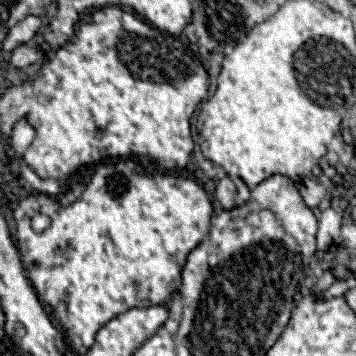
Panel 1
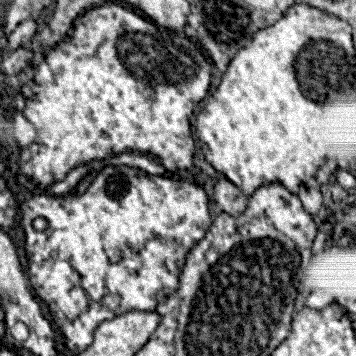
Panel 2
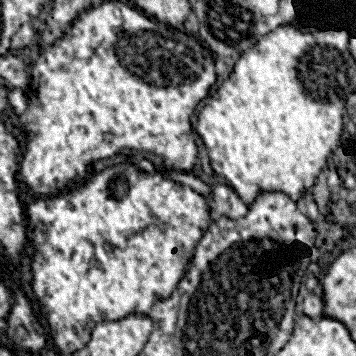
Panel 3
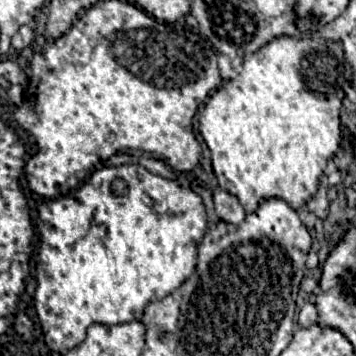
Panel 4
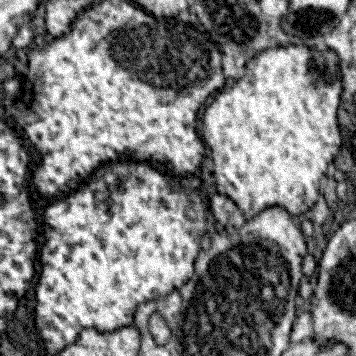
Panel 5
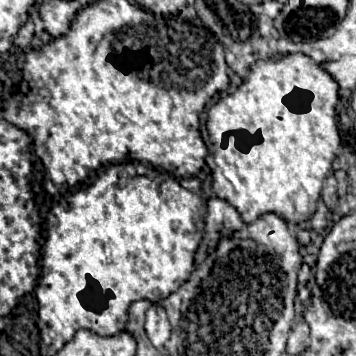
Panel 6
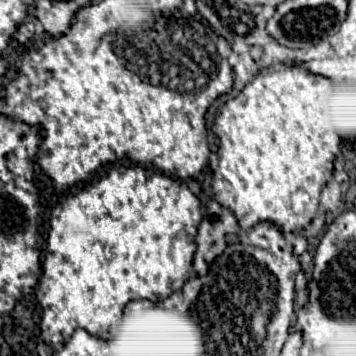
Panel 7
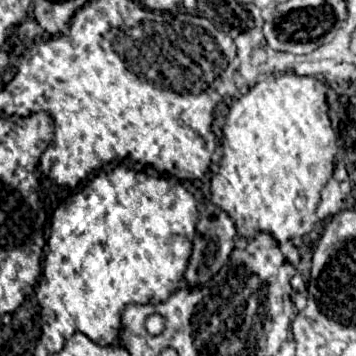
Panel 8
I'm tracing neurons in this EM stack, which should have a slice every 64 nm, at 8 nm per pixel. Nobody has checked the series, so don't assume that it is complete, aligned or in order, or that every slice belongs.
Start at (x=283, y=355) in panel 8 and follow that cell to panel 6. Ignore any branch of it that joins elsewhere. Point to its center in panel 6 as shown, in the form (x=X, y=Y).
(x=298, y=340)

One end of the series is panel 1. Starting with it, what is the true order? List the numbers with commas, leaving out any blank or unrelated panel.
1, 2, 3, 4, 5, 6, 7, 8

